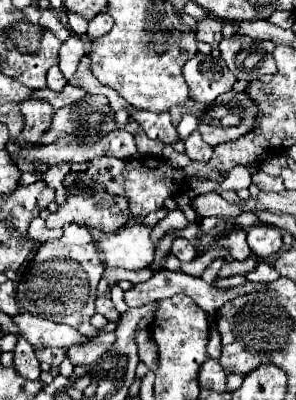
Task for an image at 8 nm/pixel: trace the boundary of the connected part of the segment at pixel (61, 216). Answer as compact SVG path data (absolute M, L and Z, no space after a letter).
M94 187L90 191L70 191L66 203L46 219L46 225L64 227L68 223L78 223L88 229L110 233L124 227L128 217L130 209L126 197L112 197L100 187Z

